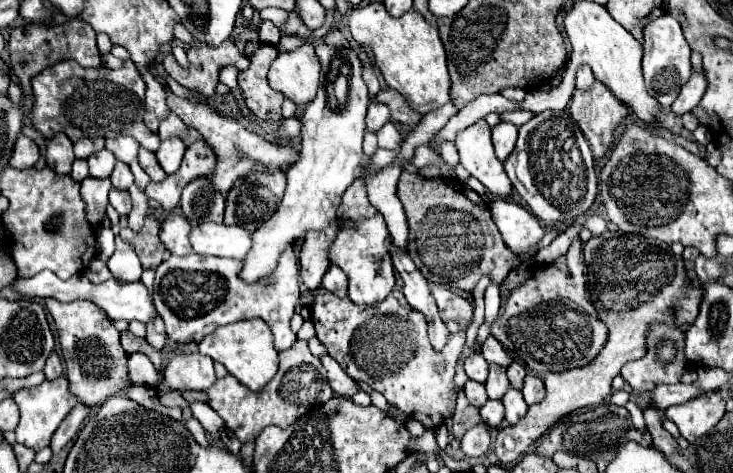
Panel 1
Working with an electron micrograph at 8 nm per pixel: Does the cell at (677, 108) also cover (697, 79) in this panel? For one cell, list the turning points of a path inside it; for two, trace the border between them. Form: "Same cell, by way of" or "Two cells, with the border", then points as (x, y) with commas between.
Same cell, by way of (692, 97)

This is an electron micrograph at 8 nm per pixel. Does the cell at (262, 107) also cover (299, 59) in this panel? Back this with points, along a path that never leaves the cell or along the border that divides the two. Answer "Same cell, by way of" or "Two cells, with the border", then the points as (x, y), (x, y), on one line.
Two cells, with the border (279, 53), (270, 66), (267, 79), (270, 88), (276, 90), (277, 93), (282, 93), (285, 97)

